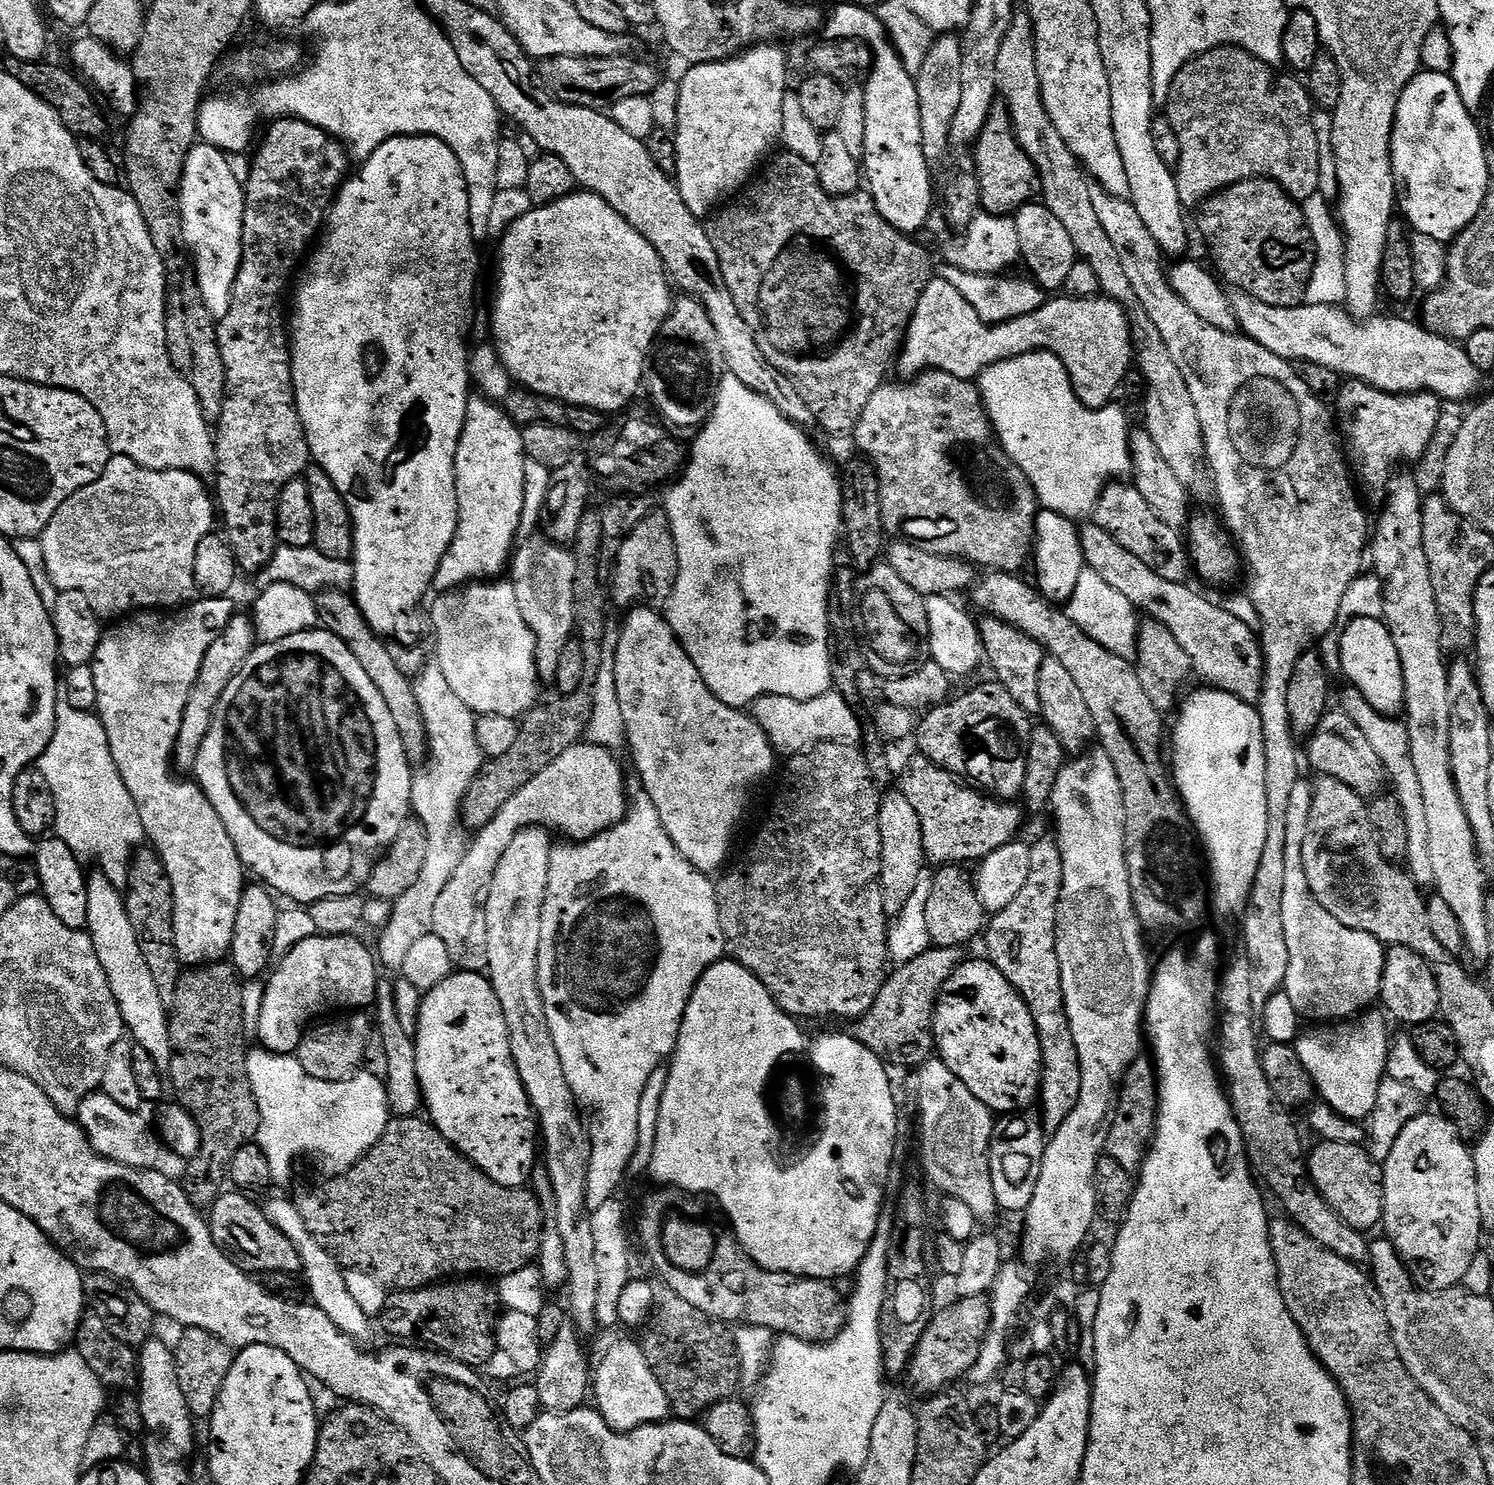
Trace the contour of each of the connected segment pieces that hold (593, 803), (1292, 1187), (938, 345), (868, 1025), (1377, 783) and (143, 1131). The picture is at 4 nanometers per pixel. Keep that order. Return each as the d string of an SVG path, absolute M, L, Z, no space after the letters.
M579 742L570 746L568 750L563 751L558 758L554 759L554 762L546 766L540 774L535 774L534 778L532 778L530 782L527 782L526 786L518 790L518 792L502 806L502 810L494 816L492 822L471 837L470 843L464 849L464 856L460 859L458 866L454 870L454 874L450 874L450 882L446 882L446 886L442 886L442 894L438 894L438 898L434 902L434 918L432 919L432 932L442 938L442 942L446 942L446 946L450 950L450 958L457 969L465 972L483 973L488 967L488 943L486 942L486 902L488 901L488 888L492 884L494 870L498 870L498 862L502 862L502 854L506 854L506 846L510 846L514 834L518 834L524 828L547 828L549 833L557 834L556 832L561 832L562 835L568 836L564 838L567 838L569 841L579 842L581 840L594 838L600 832L604 832L608 828L613 828L614 825L620 823L620 821L628 815L630 811L630 799L628 800L627 794L624 793L624 776L620 773L620 760L616 756L619 755L617 755L613 749L603 748L597 744Z
M1242 958L1242 960L1236 960L1233 962L1232 965L1228 968L1228 973L1223 973L1222 976L1222 987L1219 989L1218 992L1218 1004L1219 1007L1222 1009L1223 1016L1222 1016L1222 1028L1224 1024L1224 1064L1222 1060L1222 1072L1223 1075L1226 1077L1226 1091L1228 1094L1229 1100L1232 1101L1232 1109L1234 1110L1234 1114L1236 1115L1236 1121L1238 1122L1238 1126L1242 1130L1242 1138L1244 1139L1244 1146L1248 1149L1248 1159L1254 1169L1255 1175L1259 1177L1261 1181L1264 1180L1266 1183L1268 1183L1267 1191L1271 1193L1273 1192L1274 1195L1277 1196L1278 1199L1280 1199L1280 1204L1282 1207L1285 1208L1287 1219L1291 1220L1292 1223L1296 1224L1303 1230L1307 1236L1310 1238L1314 1238L1314 1242L1318 1242L1320 1245L1322 1245L1323 1248L1326 1250L1330 1250L1334 1254L1338 1254L1338 1258L1346 1258L1350 1263L1352 1264L1359 1264L1363 1265L1365 1261L1368 1259L1368 1245L1370 1243L1369 1237L1365 1235L1365 1233L1359 1232L1358 1230L1354 1230L1352 1227L1350 1227L1347 1222L1342 1219L1341 1216L1339 1216L1335 1210L1333 1210L1330 1205L1324 1201L1324 1195L1322 1195L1321 1192L1315 1191L1315 1190L1307 1190L1308 1192L1304 1192L1304 1184L1300 1179L1305 1179L1306 1176L1306 1164L1305 1164L1305 1156L1306 1156L1306 1148L1304 1152L1304 1144L1302 1141L1300 1141L1300 1132L1298 1129L1296 1129L1296 1124L1294 1121L1292 1121L1293 1113L1289 1111L1289 1109L1285 1108L1284 1104L1282 1102L1278 1102L1278 1098L1274 1094L1274 1090L1270 1090L1270 1082L1266 1082L1266 1074L1262 1070L1262 1062L1260 1061L1260 1057L1262 1055L1262 1048L1261 1045L1256 1045L1256 1028L1258 1032L1258 1024L1256 1021L1256 1024L1254 1021L1252 1021L1252 1015L1254 1015L1254 1009L1252 1006L1252 987L1250 986L1250 970L1252 969L1252 963L1248 958Z
M933 278L926 286L922 298L916 307L912 321L908 323L908 331L904 334L902 351L898 356L901 377L915 378L922 372L949 372L963 380L975 381L985 368L999 364L1001 360L1013 360L1015 356L1031 352L1053 352L1066 366L1072 385L1076 388L1076 397L1087 408L1101 409L1109 407L1116 396L1116 391L1124 384L1128 371L1134 368L1134 339L1130 316L1126 309L1116 300L1110 300L1101 294L1090 300L1079 300L1073 296L1061 295L1061 300L1045 299L1044 305L1016 320L1003 324L991 325L983 320L966 302L966 298L950 282L942 278Z
M927 948L918 958L914 958L909 964L901 964L895 970L896 973L885 979L879 985L880 993L864 1015L855 1021L854 1035L874 1055L883 1058L889 1065L897 1064L900 1068L919 1069L921 1064L929 1060L934 1052L934 1033L932 1030L932 1018L936 1007L936 998L944 989L944 984L956 973L956 969L964 963L966 952L964 948Z
M1343 710L1325 712L1324 717L1320 719L1320 725L1312 733L1307 744L1307 763L1309 760L1317 768L1317 773L1334 777L1365 798L1375 798L1385 791L1384 763L1378 758L1378 754L1374 754L1374 746L1366 742L1366 734L1362 734L1362 730L1358 730L1358 726L1350 722L1347 712Z
M97 1090L86 1097L78 1113L78 1123L88 1136L90 1146L99 1156L122 1162L131 1168L156 1168L159 1165L162 1141L153 1125L143 1120L140 1112L118 1106L103 1090Z

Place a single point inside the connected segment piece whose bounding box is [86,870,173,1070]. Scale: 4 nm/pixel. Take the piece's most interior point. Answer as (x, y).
(144, 1011)

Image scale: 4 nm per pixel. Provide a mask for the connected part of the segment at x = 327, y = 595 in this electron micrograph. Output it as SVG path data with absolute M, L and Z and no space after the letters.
M321 591L315 597L315 601L319 623L327 631L333 632L348 647L350 654L354 654L354 658L362 662L362 670L370 674L370 682L378 686L383 700L386 701L386 707L390 709L390 715L394 717L394 722L400 731L402 746L408 755L409 764L423 765L428 754L428 735L422 718L422 710L418 706L415 683L406 674L402 674L402 670L398 670L394 658L390 658L388 644L368 625L368 619L347 591Z

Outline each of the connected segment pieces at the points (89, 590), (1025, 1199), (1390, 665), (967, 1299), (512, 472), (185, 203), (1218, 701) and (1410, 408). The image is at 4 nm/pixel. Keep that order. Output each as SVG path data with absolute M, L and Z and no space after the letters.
M113 455L97 480L82 486L58 506L39 537L52 585L60 592L78 590L86 594L97 614L104 618L120 618L137 610L176 610L187 605L187 592L196 587L194 554L198 554L198 542L213 535L212 523L218 520L213 493L204 484L207 483L192 472L159 472L138 466L138 462L125 456Z
M1004 1114L993 1123L992 1144L988 1147L990 1178L994 1182L994 1198L1001 1209L1023 1213L1034 1198L1034 1186L1042 1170L1042 1158L1046 1147L1046 1133L1039 1119L1027 1120L1024 1114Z
M1358 617L1341 631L1341 673L1384 716L1399 717L1404 707L1404 679L1398 650L1383 619Z
M987 1295L962 1296L953 1299L953 1304L948 1304L940 1313L929 1319L926 1330L916 1347L916 1353L912 1356L912 1362L906 1369L906 1376L912 1379L916 1392L920 1398L927 1398L941 1390L947 1389L955 1380L960 1380L971 1373L972 1367L978 1362L978 1354L984 1345L984 1339L988 1337L988 1331L992 1325L992 1301Z
M488 398L469 399L468 417L464 423L462 438L456 455L456 493L460 506L460 521L452 539L452 545L446 550L442 562L436 571L435 587L440 592L451 592L473 582L488 582L500 571L507 569L510 557L517 543L516 531L520 528L520 519L525 519L524 499L526 498L527 466L524 450L524 433L521 425L514 423L499 403Z
M203 142L197 143L190 150L190 154L186 158L186 166L184 167L184 177L180 183L180 213L184 219L184 239L183 243L190 249L191 259L194 261L194 280L200 283L200 300L204 303L203 311L213 318L219 318L227 314L230 310L230 302L234 294L234 286L238 278L238 270L242 262L242 254L244 253L244 194L246 191L245 185L236 177L236 172L232 169L232 164L227 155L221 152L219 148L215 148L213 144Z
M1200 686L1187 700L1188 697L1175 717L1176 729L1173 732L1171 729L1170 732L1170 764L1178 781L1178 795L1188 810L1188 816L1192 819L1206 853L1206 864L1210 869L1212 883L1211 903L1214 908L1216 904L1222 915L1232 916L1235 912L1243 913L1247 909L1248 901L1252 899L1254 874L1258 874L1258 862L1262 862L1262 849L1266 847L1268 811L1262 718L1253 705L1238 699L1234 694L1222 691L1221 688Z
M1354 379L1341 383L1340 391L1334 397L1335 404L1338 431L1355 475L1359 479L1361 476L1370 487L1380 489L1387 485L1395 464L1423 458L1424 451L1436 436L1442 407L1440 397L1432 392L1393 394Z

